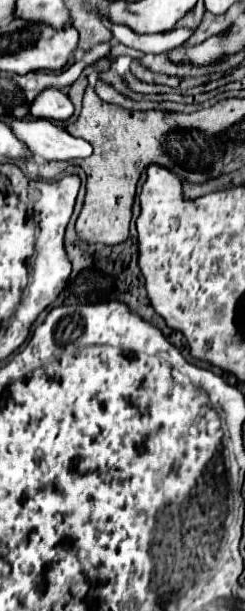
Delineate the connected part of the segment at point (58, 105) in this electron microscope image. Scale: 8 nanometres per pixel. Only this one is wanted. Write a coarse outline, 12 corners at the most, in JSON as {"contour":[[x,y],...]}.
{"contour":[[46,89],[30,107],[38,119],[68,121],[74,105],[60,89]]}

